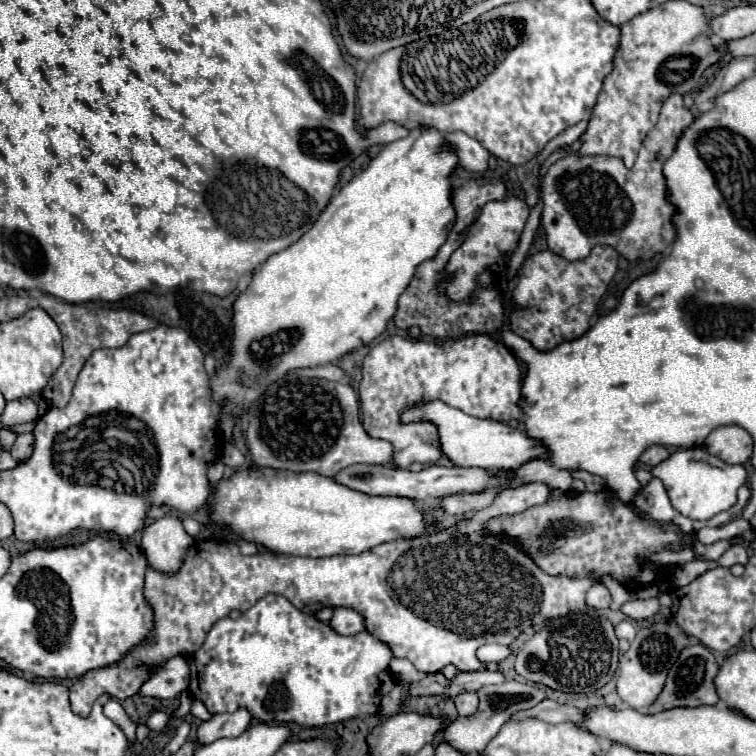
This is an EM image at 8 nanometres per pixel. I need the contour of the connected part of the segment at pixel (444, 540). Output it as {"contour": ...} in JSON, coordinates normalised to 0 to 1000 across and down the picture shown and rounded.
{"contour":[[[689,640],[684,646],[671,646],[671,648],[663,648],[657,653],[657,659],[652,661],[649,669],[628,677],[623,685],[615,685],[615,688],[607,688],[604,693],[594,696],[594,698],[586,698],[586,701],[575,701],[565,709],[552,709],[552,712],[541,712],[541,714],[520,714],[520,717],[509,717],[509,720],[501,720],[491,728],[483,728],[478,733],[459,733],[459,735],[435,735],[435,738],[409,738],[409,735],[380,735],[380,733],[358,733],[358,730],[351,730],[351,733],[340,733],[340,735],[321,735],[316,730],[316,725],[311,720],[303,720],[303,717],[290,717],[290,714],[261,714],[258,720],[250,722],[245,738],[242,738],[242,746],[239,751],[231,757],[231,759],[218,759],[218,757],[210,757],[200,749],[194,749],[194,762],[192,762],[192,788],[194,794],[200,796],[202,807],[205,807],[205,831],[202,831],[202,841],[200,847],[189,849],[184,857],[179,857],[171,868],[165,868],[157,878],[147,881],[147,884],[136,884],[136,886],[120,886],[115,889],[110,897],[104,897],[97,907],[94,907],[94,939],[107,947],[107,950],[115,950],[118,942],[120,942],[120,934],[123,929],[136,918],[147,918],[149,923],[157,923],[157,926],[168,926],[179,918],[184,918],[187,907],[202,894],[202,884],[210,884],[216,881],[221,873],[231,870],[231,868],[242,868],[242,870],[250,870],[261,862],[261,857],[266,857],[276,831],[303,815],[306,807],[316,807],[316,810],[324,810],[324,804],[335,802],[345,788],[351,786],[372,786],[377,788],[390,804],[396,804],[398,810],[406,810],[406,812],[414,812],[414,810],[422,810],[425,804],[438,804],[438,802],[459,802],[459,804],[467,804],[472,807],[475,812],[480,812],[480,820],[483,820],[483,828],[485,833],[499,841],[504,849],[515,852],[515,857],[520,860],[520,868],[522,870],[538,870],[552,886],[557,889],[581,889],[589,878],[602,878],[607,884],[607,889],[626,889],[626,886],[634,886],[636,876],[628,870],[628,860],[636,854],[636,852],[647,852],[647,849],[655,849],[655,852],[668,852],[668,854],[676,854],[681,849],[681,844],[694,836],[697,831],[702,831],[708,825],[708,817],[710,817],[710,825],[716,825],[718,820],[726,820],[726,817],[737,817],[737,815],[753,815],[753,810],[771,810],[771,807],[779,807],[779,802],[774,799],[774,786],[779,783],[779,778],[790,770],[784,762],[771,762],[771,765],[755,765],[755,762],[726,762],[724,757],[716,757],[716,751],[710,751],[710,746],[705,746],[705,741],[700,738],[700,733],[679,717],[676,709],[671,706],[649,706],[644,704],[644,690],[649,685],[663,685],[665,680],[689,680],[694,677],[697,672],[702,669],[716,669],[726,661],[729,656],[729,648],[721,643],[721,640]]]}

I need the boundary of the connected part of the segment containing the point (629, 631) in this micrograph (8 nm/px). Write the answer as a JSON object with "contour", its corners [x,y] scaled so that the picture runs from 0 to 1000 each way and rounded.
{"contour":[[[824,820],[824,823],[819,823],[816,828],[813,828],[813,839],[819,841],[819,844],[829,844],[829,847],[837,847],[837,841],[840,841],[840,828],[837,828],[837,823],[835,820]]]}

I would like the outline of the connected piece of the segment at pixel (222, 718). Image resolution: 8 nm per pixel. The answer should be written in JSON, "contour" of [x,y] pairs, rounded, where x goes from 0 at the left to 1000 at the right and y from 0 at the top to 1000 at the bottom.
{"contour":[[[316,937],[308,944],[282,944],[276,952],[266,955],[261,963],[261,981],[279,984],[290,976],[311,976],[332,958],[332,947],[327,939]]]}

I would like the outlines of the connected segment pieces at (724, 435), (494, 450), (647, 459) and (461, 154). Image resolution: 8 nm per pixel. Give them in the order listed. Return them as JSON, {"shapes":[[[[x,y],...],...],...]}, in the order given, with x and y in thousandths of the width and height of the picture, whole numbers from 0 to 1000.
{"shapes":[[[[951,563],[935,577],[933,593],[962,614],[985,614],[996,601],[996,579],[980,563]]],[[[560,529],[554,534],[536,537],[530,545],[530,558],[533,561],[570,558],[573,563],[578,563],[583,598],[602,616],[631,616],[631,619],[644,619],[644,622],[681,622],[697,608],[721,601],[721,593],[710,582],[702,582],[687,566],[676,566],[655,556],[636,556],[636,553],[620,550],[599,537],[591,537],[583,529]]],[[[864,587],[864,590],[858,590],[858,593],[845,603],[845,614],[856,616],[856,619],[864,619],[864,616],[869,616],[874,608],[880,608],[882,603],[885,603],[885,595],[882,595],[882,593]]],[[[612,175],[589,177],[589,188],[602,198],[607,209],[607,220],[618,228],[642,228],[642,214],[647,209],[647,201],[634,193],[634,188]]]]}

